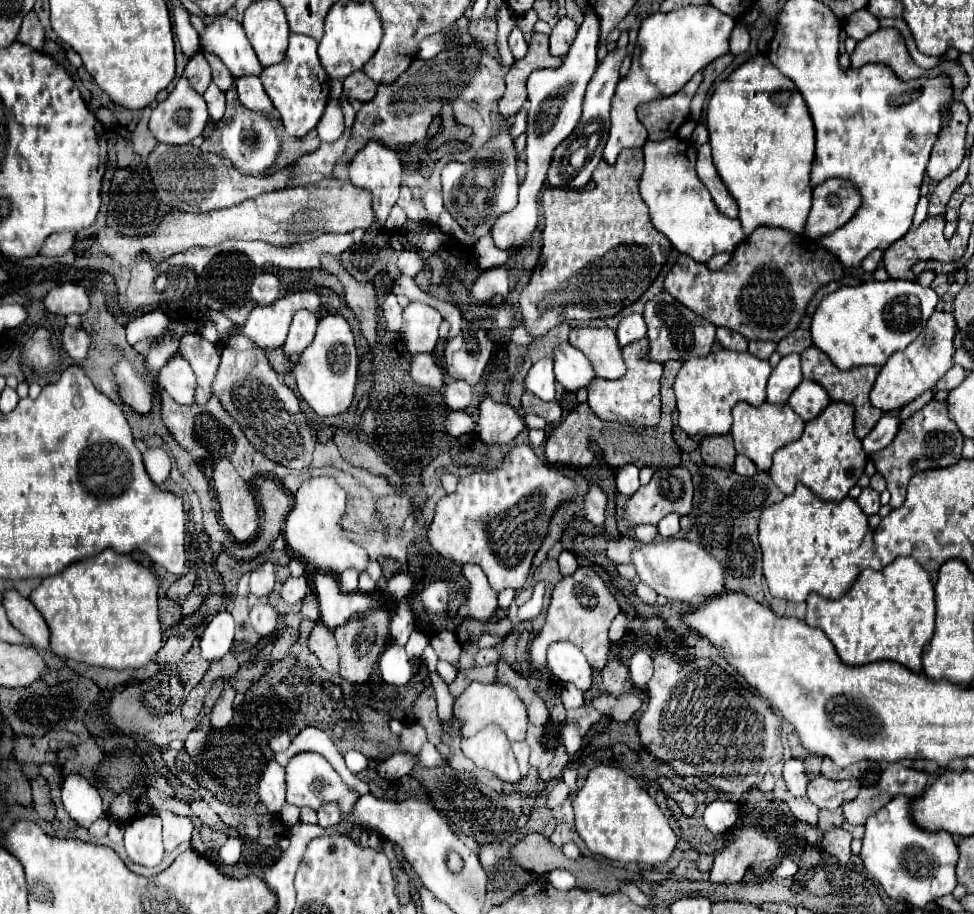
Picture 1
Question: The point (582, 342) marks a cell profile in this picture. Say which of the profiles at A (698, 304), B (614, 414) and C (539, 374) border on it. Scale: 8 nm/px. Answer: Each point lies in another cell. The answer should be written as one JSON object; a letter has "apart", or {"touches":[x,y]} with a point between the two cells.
{"A":"apart","B":{"touches":[623,375]},"C":"apart"}

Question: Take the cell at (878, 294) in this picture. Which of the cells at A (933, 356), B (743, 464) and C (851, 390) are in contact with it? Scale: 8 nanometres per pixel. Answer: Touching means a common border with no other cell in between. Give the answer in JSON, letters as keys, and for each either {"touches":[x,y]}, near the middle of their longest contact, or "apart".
{"A":{"touches":[912,342]},"B":"apart","C":{"touches":[837,366]}}

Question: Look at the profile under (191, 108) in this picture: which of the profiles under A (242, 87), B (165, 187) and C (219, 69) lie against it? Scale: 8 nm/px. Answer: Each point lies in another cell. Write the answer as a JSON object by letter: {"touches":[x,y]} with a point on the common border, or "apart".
{"A":"apart","B":{"touches":[174,144]},"C":"apart"}

